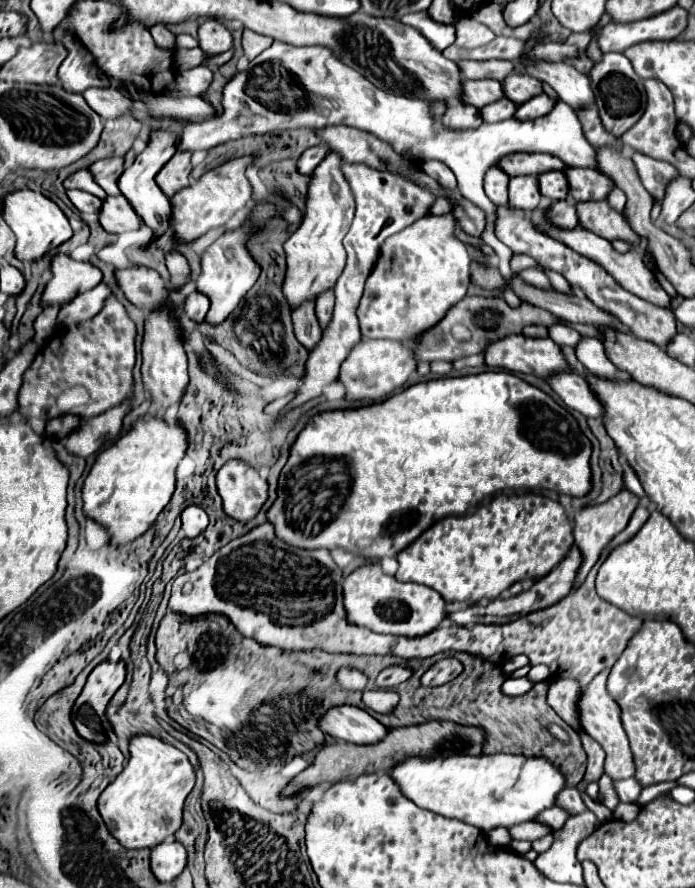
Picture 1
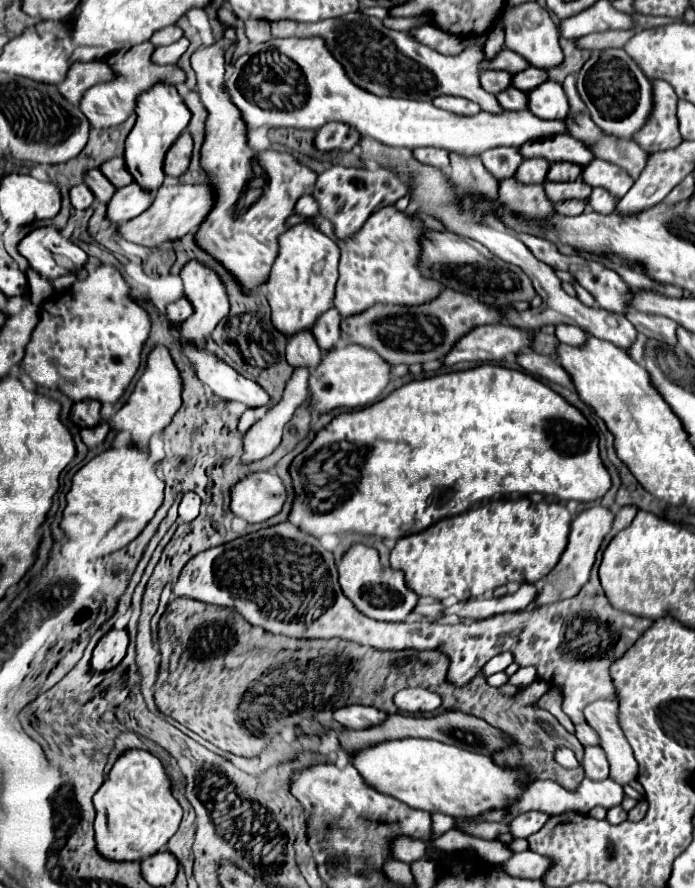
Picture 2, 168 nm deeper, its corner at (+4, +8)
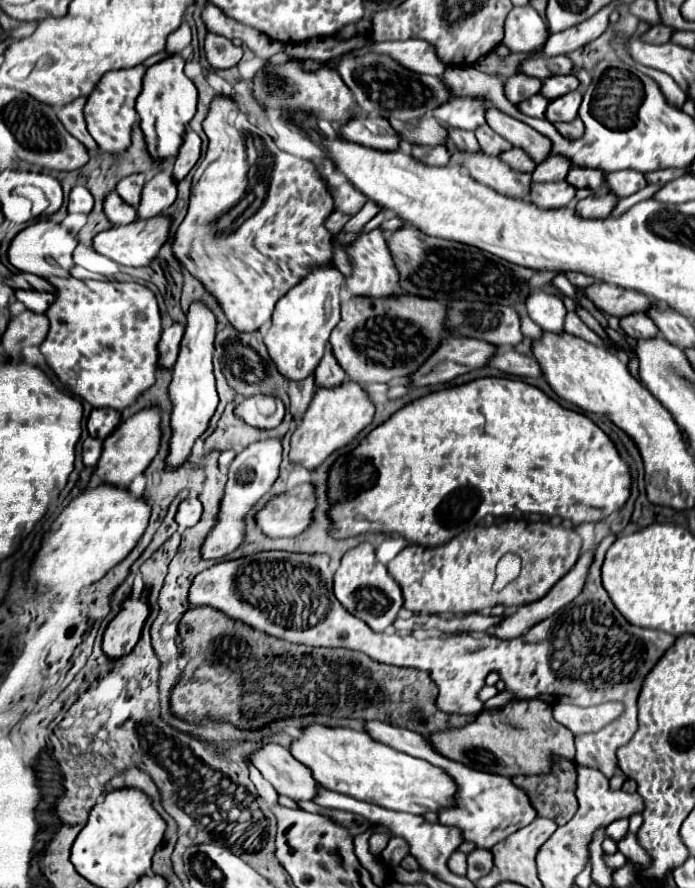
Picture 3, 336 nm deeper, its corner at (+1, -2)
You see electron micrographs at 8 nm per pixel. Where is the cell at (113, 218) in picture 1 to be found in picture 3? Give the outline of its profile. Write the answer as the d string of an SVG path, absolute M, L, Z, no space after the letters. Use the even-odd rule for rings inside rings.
M171 166L157 172L151 180L145 182L141 202L137 206L137 218L153 218L167 210L177 196L175 180L171 178Z

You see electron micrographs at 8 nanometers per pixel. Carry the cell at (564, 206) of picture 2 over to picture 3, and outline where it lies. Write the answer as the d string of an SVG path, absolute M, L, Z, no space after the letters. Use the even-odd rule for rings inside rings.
M605 186L595 192L593 196L585 198L585 200L579 200L575 210L581 218L607 218L609 212L611 212L611 206L615 206L617 198L615 194L611 194Z

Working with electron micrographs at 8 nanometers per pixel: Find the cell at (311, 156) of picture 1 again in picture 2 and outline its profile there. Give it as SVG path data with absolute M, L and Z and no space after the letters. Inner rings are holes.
M326 124L316 134L316 148L318 150L352 150L362 136L358 132L352 132L348 124Z

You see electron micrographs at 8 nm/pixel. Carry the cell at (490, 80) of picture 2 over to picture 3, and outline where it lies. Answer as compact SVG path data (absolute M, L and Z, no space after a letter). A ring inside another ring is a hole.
M513 74L505 82L505 96L511 104L519 104L531 98L533 94L537 94L539 86L541 86L541 80L537 78L527 78L525 74Z

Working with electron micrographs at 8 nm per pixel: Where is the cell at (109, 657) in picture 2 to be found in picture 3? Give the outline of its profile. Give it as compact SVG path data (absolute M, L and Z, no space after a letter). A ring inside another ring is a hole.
M143 592L139 598L131 596L129 600L123 602L121 612L117 614L115 620L111 620L103 636L103 652L107 654L107 658L121 658L133 650L147 616L149 616L147 592Z

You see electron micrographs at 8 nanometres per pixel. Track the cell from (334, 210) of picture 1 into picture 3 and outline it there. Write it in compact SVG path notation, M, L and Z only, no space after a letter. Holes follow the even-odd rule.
M331 262L327 266L313 266L299 284L295 284L283 298L279 298L271 328L265 336L265 346L271 360L287 380L301 380L315 372L329 334L339 322L343 278L345 276Z

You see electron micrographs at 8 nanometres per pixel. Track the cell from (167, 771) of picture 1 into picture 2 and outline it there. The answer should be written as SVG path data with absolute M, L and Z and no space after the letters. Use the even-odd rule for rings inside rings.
M128 750L116 760L106 782L94 794L94 806L96 852L104 860L116 862L136 862L156 854L174 836L182 820L182 808L172 796L160 760L144 750Z

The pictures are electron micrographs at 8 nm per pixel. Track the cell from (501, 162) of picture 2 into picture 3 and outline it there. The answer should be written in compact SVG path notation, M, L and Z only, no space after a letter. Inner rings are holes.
M511 148L507 152L501 152L499 160L505 162L509 168L513 168L517 172L531 172L531 170L535 170L535 160L531 160L531 156L527 156L525 150L519 150L519 148Z

